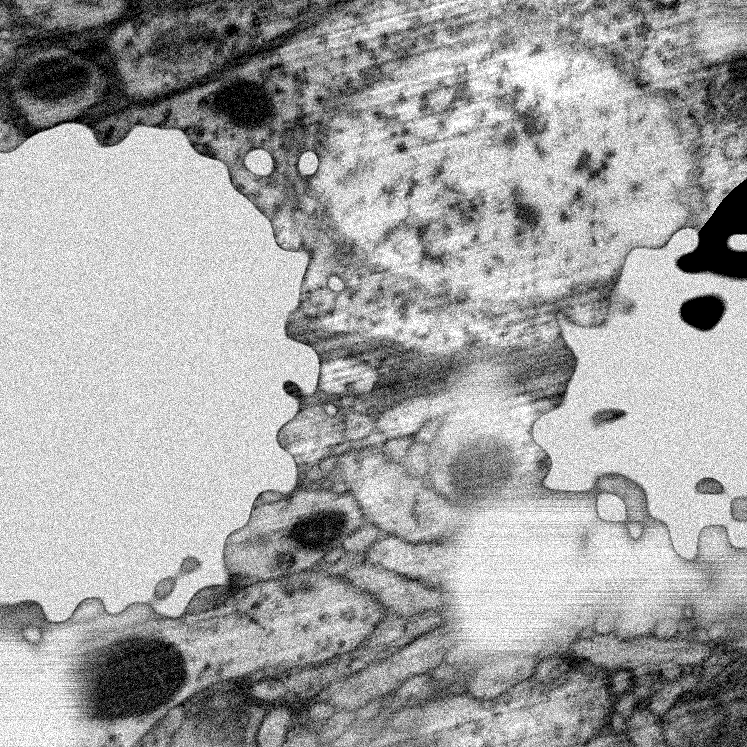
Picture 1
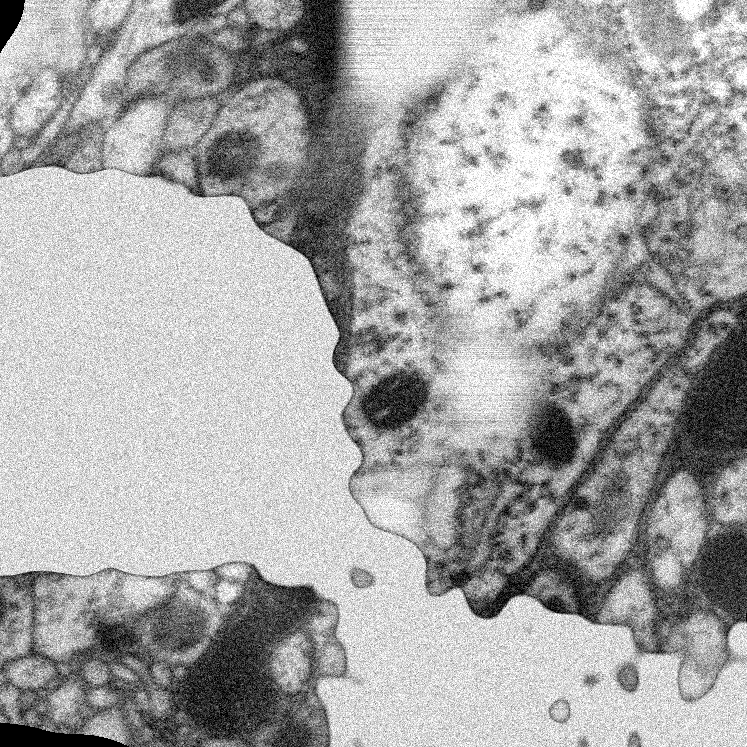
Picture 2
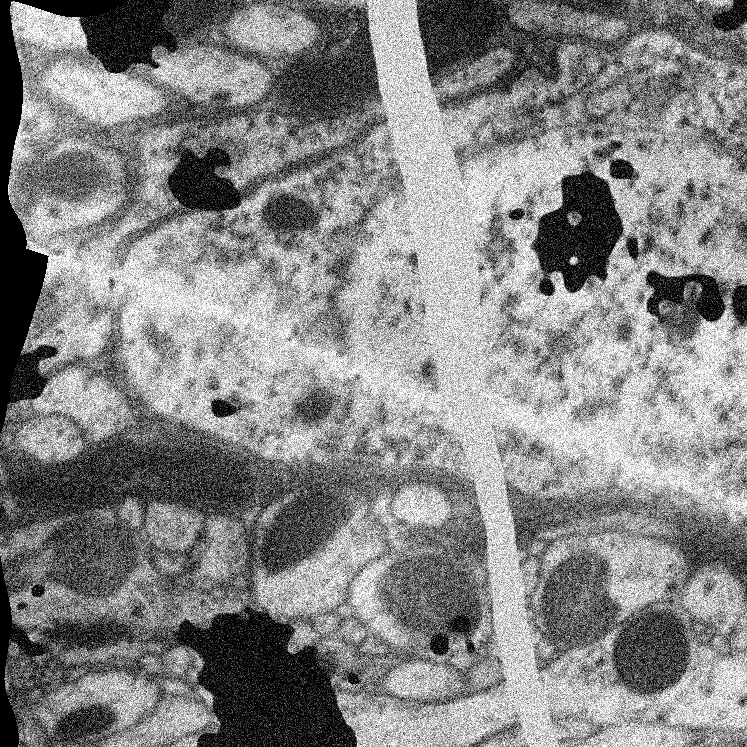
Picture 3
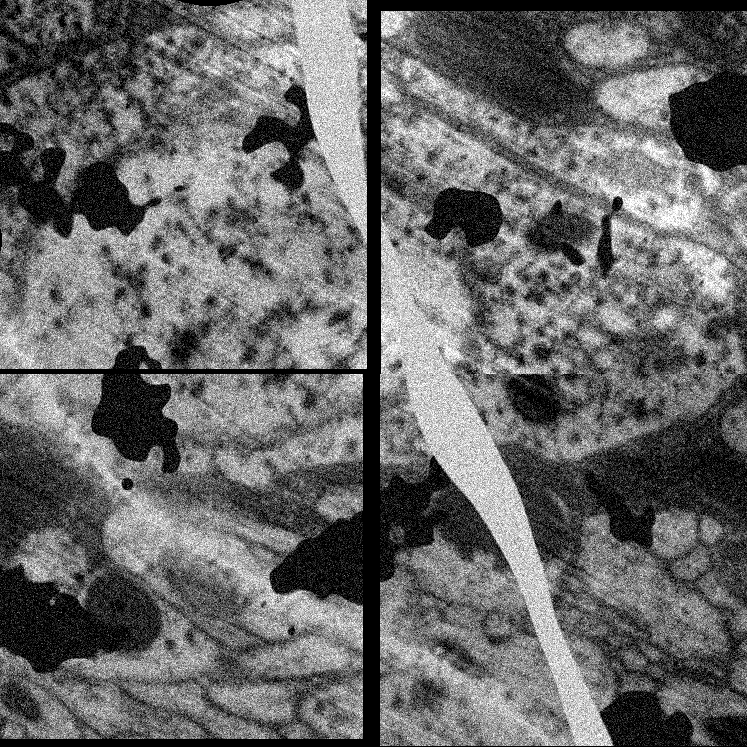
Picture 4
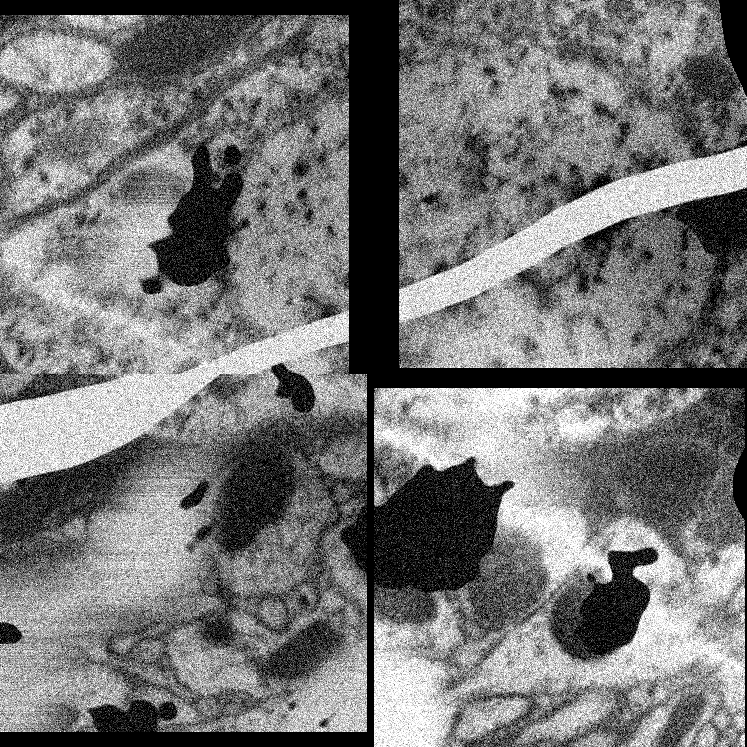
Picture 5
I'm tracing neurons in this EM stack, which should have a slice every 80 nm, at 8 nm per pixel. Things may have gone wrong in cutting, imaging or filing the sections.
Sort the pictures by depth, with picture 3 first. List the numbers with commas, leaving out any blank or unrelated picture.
3, 5, 4, 1, 2

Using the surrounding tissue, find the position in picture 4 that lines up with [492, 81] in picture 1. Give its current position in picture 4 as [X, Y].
[247, 196]

